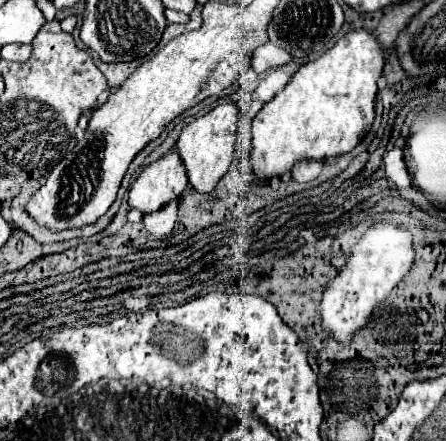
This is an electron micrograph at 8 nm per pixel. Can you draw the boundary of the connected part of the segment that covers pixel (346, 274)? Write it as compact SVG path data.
M388 221L372 223L358 245L352 247L352 253L346 255L346 267L340 269L324 291L320 313L322 327L328 329L328 335L332 335L340 345L348 345L352 335L370 321L374 307L382 305L398 281L408 273L412 259L412 235L408 229L396 227Z

